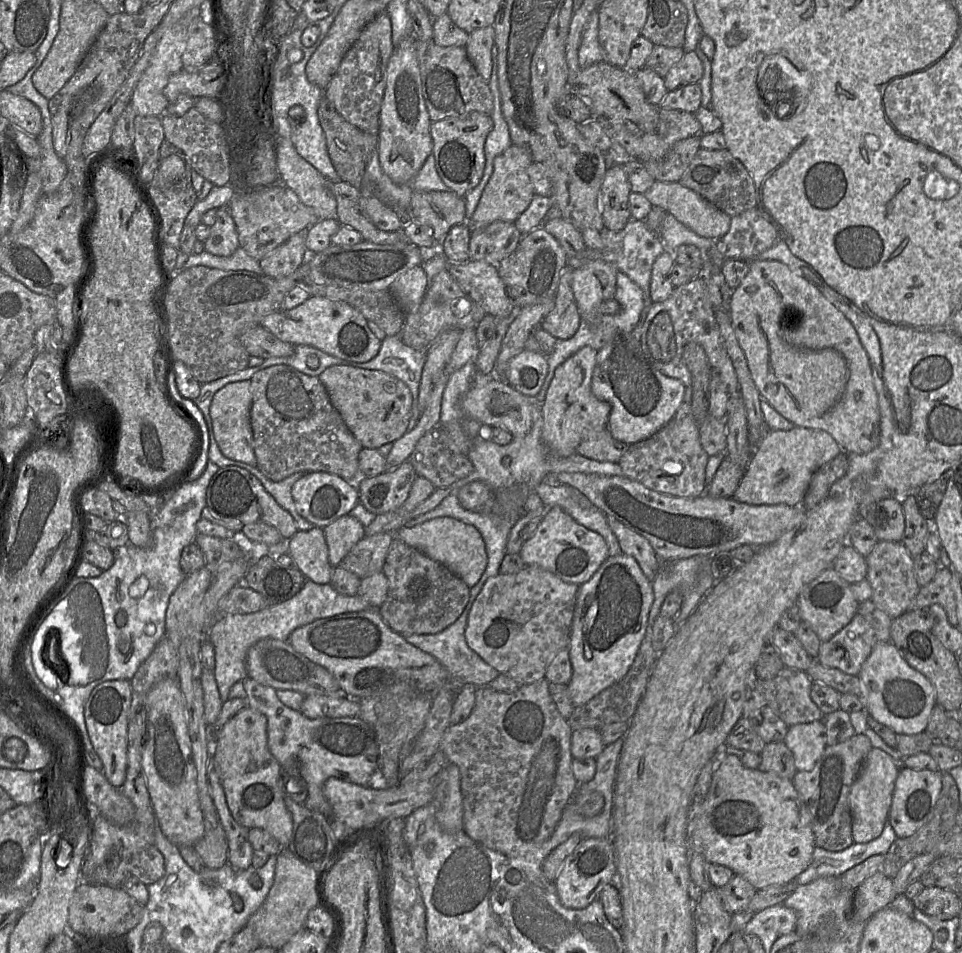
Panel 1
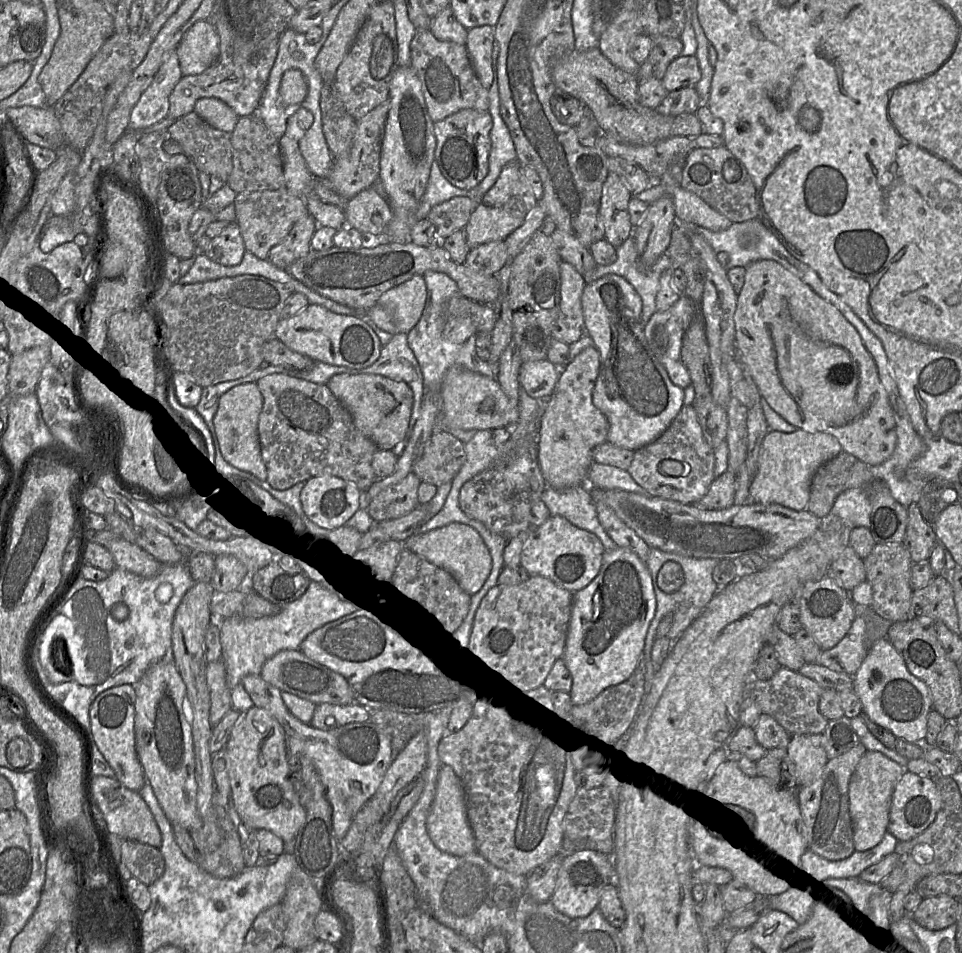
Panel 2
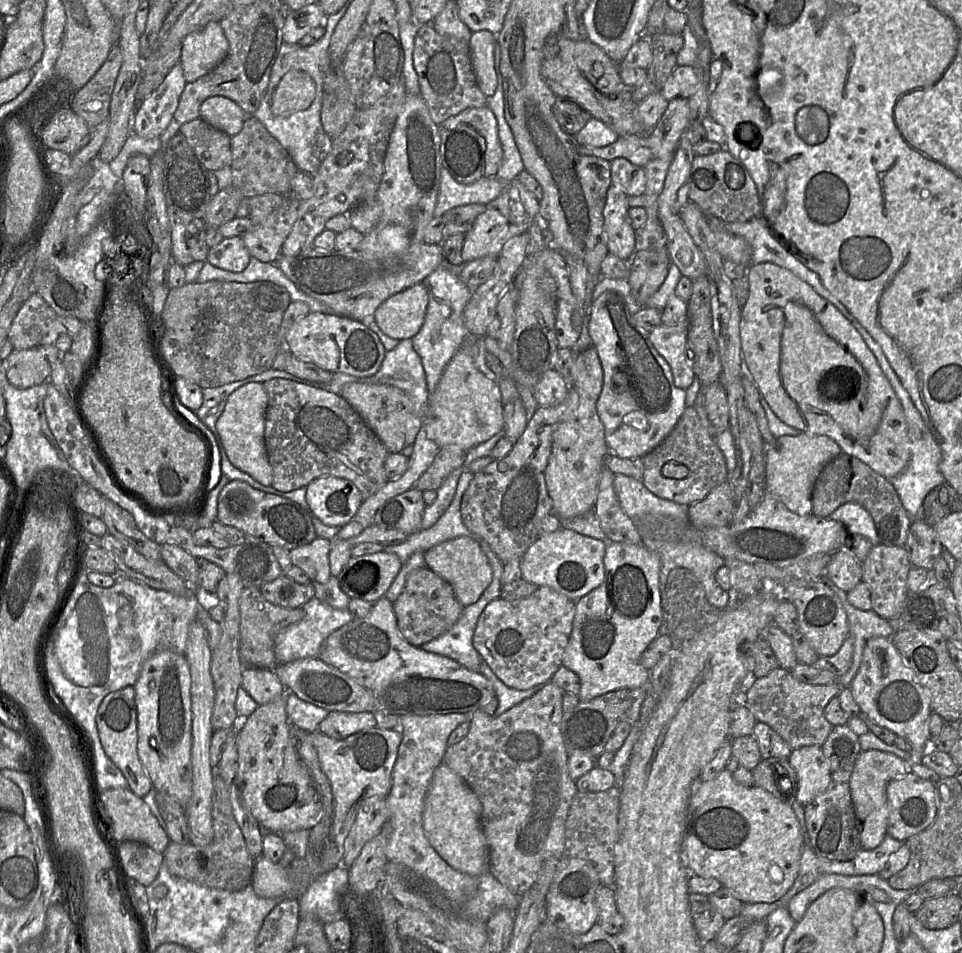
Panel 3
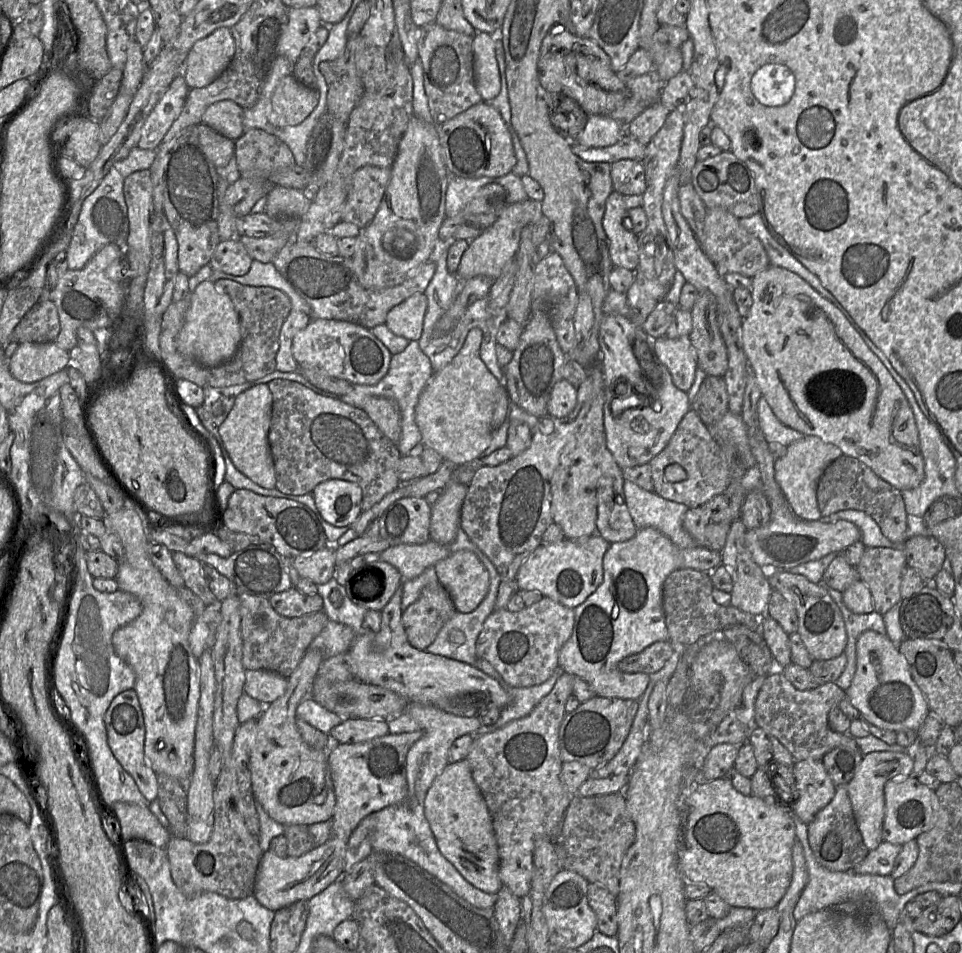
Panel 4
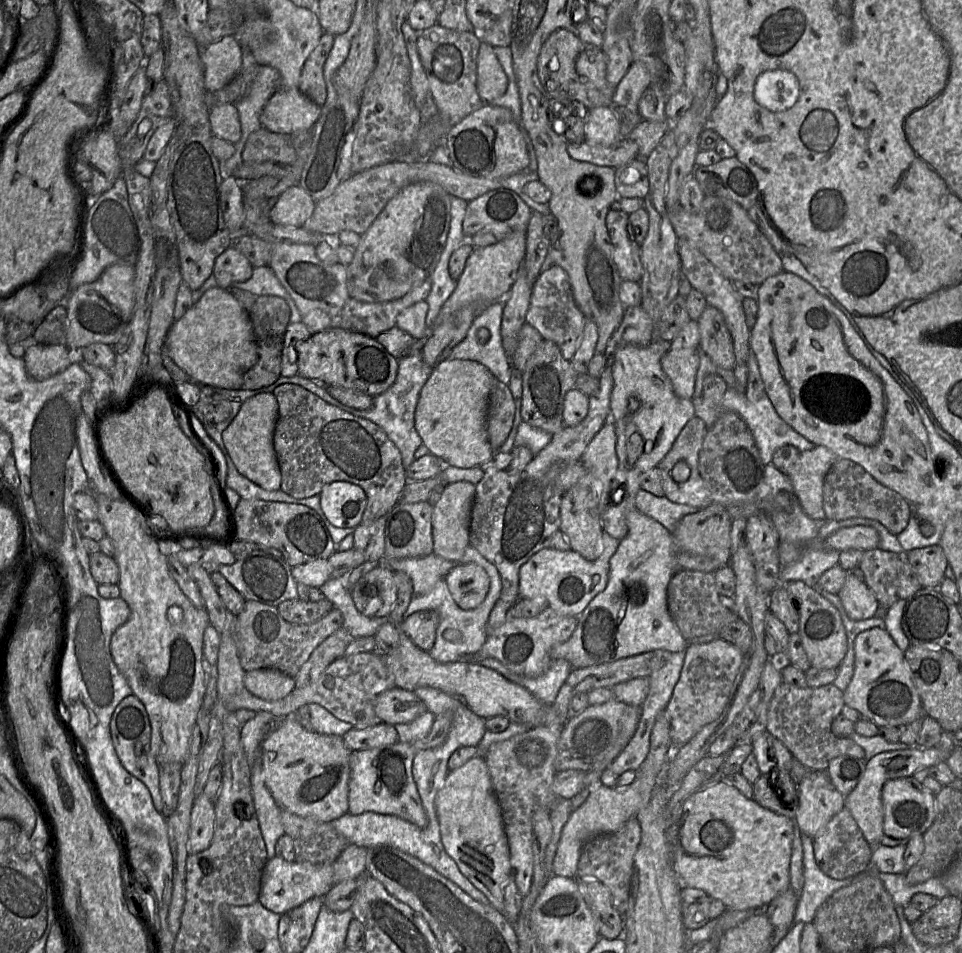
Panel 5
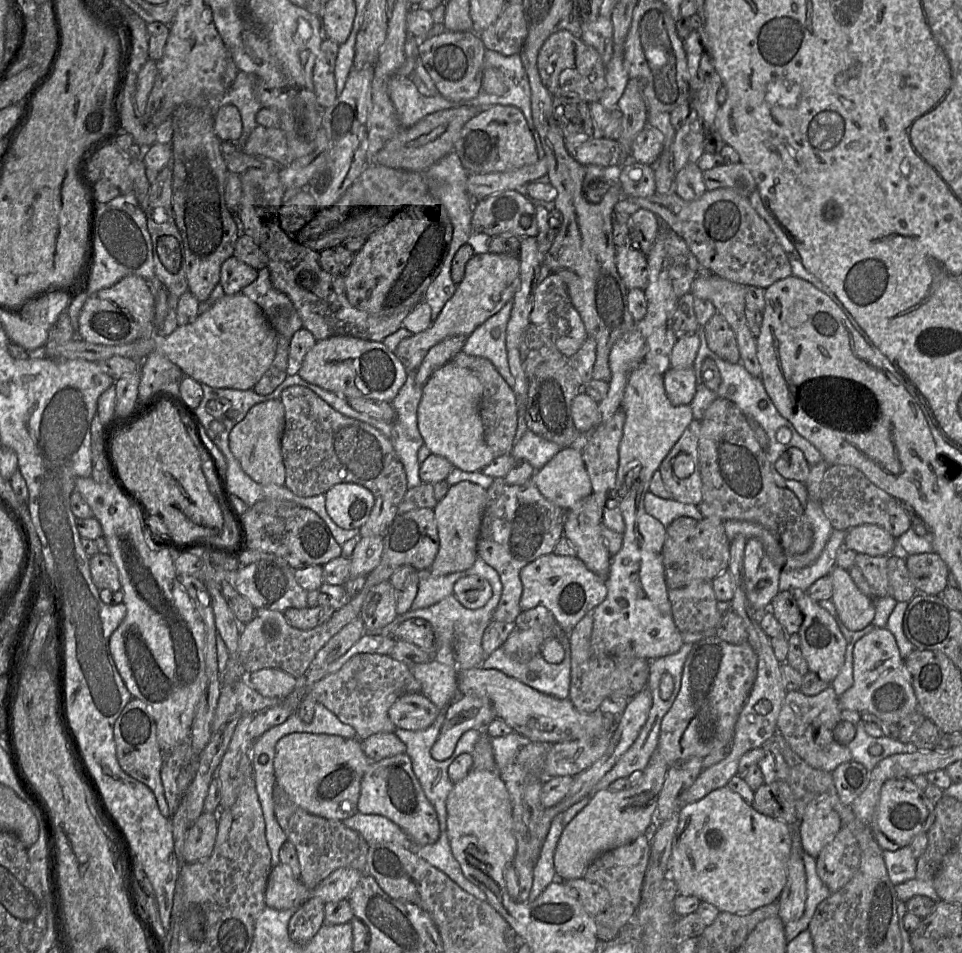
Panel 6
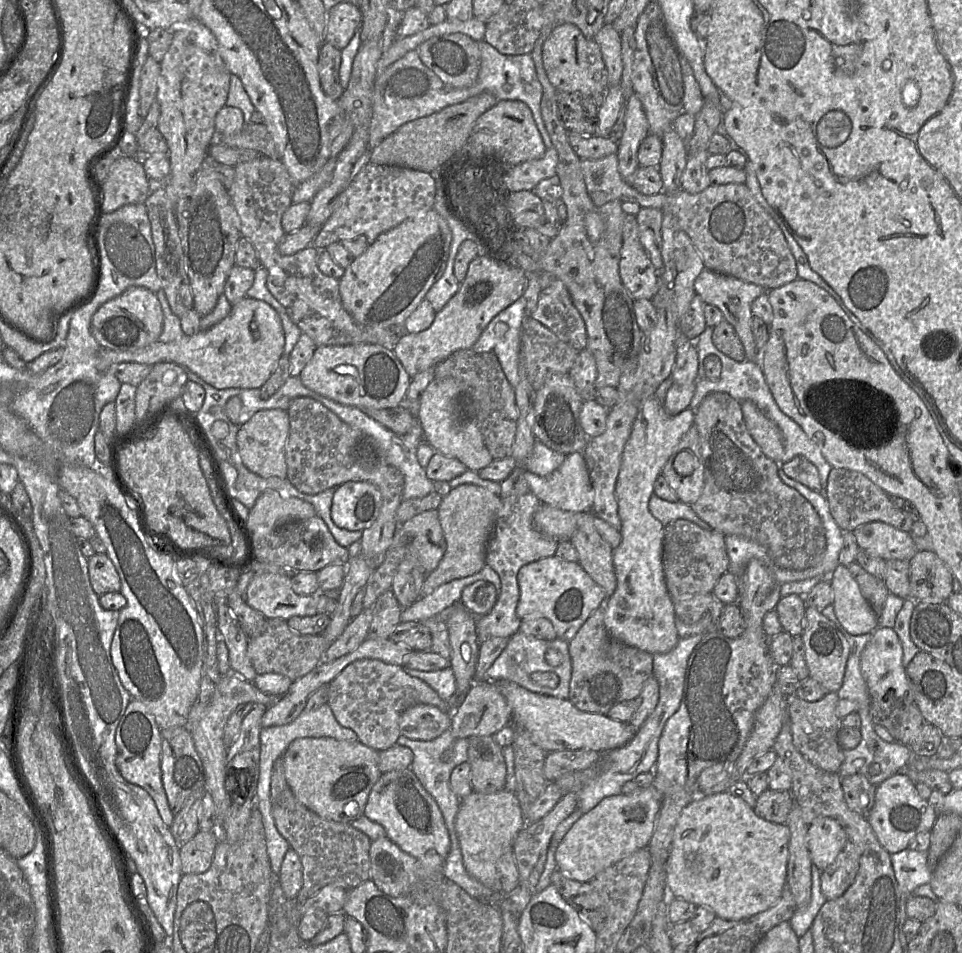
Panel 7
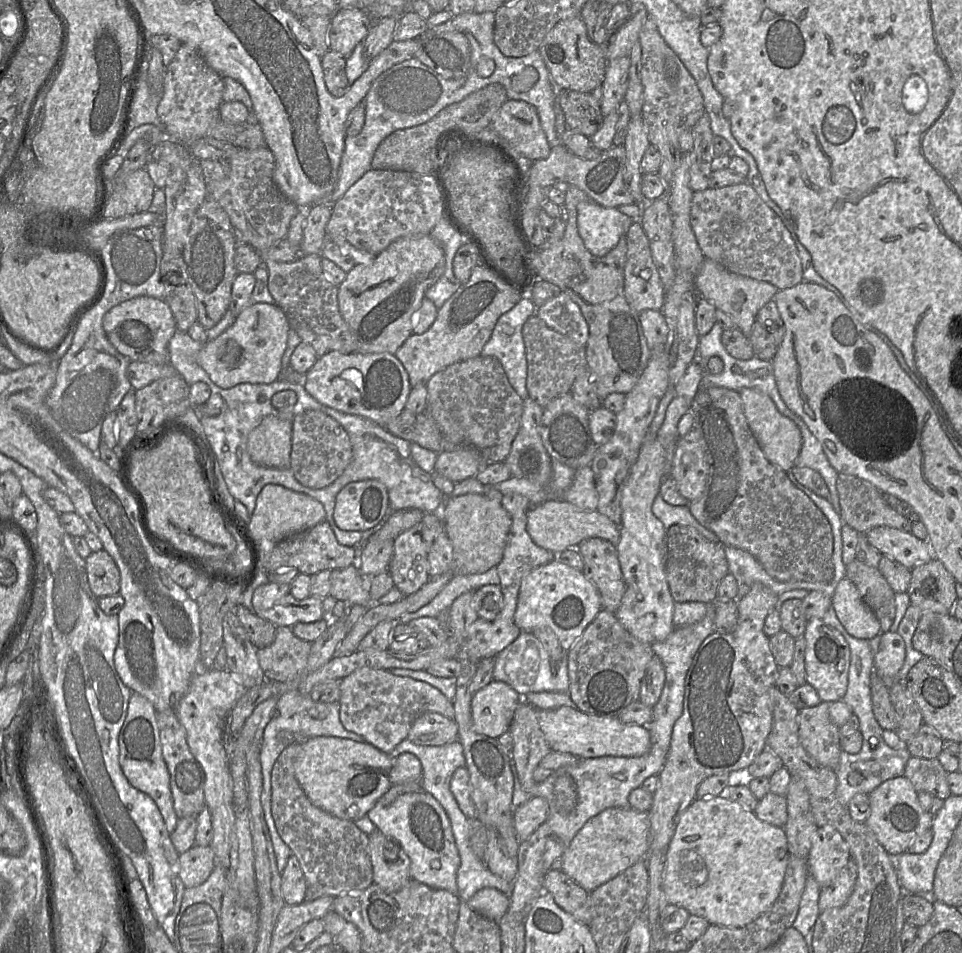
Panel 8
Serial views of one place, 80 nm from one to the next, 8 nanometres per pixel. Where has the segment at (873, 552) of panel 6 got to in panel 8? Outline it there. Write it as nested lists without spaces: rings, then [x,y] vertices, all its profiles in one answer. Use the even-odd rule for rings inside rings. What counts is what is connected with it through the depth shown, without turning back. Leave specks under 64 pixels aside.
[[[878,526],[865,533],[869,543],[883,556],[913,569],[935,558],[928,541],[922,541],[911,532]]]

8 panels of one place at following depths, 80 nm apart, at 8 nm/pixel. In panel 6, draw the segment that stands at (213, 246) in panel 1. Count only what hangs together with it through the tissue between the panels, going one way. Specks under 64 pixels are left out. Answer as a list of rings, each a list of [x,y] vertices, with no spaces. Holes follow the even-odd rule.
[[[233,255],[221,265],[219,284],[222,286],[225,295],[239,294],[244,287],[256,280],[257,271]]]

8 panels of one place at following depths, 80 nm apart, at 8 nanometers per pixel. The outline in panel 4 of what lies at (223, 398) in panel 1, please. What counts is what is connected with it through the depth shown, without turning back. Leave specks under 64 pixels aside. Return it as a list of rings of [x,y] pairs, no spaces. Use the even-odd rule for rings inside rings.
[[[256,384],[236,397],[233,408],[218,429],[236,469],[266,489],[276,486],[275,466],[268,442],[271,414],[272,394],[268,385]]]

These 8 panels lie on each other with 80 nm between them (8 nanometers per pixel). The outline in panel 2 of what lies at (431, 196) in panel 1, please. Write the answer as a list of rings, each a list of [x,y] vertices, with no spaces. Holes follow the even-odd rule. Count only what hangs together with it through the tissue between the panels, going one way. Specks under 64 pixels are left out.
[[[457,196],[429,211],[426,218],[436,226],[439,245],[442,246],[443,240],[453,232],[465,229],[477,205],[477,201],[468,196]]]

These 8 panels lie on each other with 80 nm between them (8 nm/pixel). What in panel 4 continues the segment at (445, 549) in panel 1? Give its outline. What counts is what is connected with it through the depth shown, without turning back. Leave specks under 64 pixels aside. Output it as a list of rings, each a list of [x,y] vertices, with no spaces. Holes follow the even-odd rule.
[[[452,552],[433,567],[458,612],[474,611],[486,596],[489,574],[475,553]]]

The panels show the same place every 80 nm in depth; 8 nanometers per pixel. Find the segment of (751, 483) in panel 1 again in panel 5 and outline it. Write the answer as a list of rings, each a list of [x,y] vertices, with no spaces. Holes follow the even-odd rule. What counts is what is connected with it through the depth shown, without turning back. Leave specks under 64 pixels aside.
[[[815,445],[811,450],[800,453],[799,459],[788,474],[802,510],[813,520],[826,520],[823,509],[823,483],[829,468],[837,459],[840,458],[827,447]]]

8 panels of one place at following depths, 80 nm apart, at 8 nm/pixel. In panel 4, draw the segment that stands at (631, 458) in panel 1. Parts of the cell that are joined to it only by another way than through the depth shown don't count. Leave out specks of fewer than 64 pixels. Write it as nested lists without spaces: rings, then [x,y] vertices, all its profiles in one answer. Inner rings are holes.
[[[690,409],[679,423],[667,446],[649,462],[654,493],[660,497],[699,507],[722,494],[731,483],[731,470],[719,444],[694,409]]]

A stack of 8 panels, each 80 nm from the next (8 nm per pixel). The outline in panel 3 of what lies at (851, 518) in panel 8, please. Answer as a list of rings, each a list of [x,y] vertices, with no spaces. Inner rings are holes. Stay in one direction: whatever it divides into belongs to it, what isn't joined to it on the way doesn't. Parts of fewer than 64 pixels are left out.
[[[841,452],[823,467],[815,481],[812,490],[812,515],[828,518],[847,502],[858,503],[868,511],[874,521],[880,544],[904,547],[912,518],[903,507],[894,486],[858,458]]]

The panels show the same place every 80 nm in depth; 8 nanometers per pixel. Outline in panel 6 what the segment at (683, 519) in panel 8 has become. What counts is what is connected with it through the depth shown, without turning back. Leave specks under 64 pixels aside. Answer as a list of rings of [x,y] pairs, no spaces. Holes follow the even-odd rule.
[[[647,492],[644,497],[646,512],[668,527],[674,520],[680,517],[690,517],[702,520],[704,517],[697,506],[684,504],[672,499],[663,499]]]

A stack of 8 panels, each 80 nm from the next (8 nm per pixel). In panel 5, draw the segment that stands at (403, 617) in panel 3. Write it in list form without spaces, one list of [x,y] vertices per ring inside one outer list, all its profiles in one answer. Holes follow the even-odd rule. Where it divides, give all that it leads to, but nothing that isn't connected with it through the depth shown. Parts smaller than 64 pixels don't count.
[[[421,610],[406,617],[400,629],[422,651],[428,652],[435,642],[439,615],[433,610]]]

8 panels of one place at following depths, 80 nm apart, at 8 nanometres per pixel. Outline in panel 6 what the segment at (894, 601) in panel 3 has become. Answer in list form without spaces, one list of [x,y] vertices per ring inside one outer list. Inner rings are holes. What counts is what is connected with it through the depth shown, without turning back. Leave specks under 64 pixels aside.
[[[858,553],[855,565],[862,571],[867,582],[874,591],[875,598],[890,595],[887,573],[888,556],[870,556]]]

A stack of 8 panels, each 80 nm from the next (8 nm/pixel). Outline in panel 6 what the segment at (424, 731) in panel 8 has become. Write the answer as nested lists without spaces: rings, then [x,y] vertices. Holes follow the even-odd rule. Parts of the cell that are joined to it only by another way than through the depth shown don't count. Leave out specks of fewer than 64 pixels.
[[[410,693],[399,697],[390,707],[388,715],[397,728],[424,730],[436,720],[439,712],[423,694]]]

